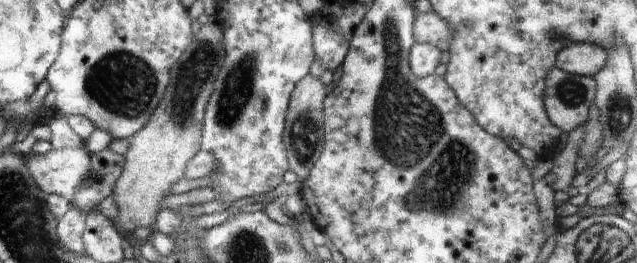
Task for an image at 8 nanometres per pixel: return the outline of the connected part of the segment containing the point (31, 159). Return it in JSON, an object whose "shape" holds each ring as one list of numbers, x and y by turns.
{"shape":[[52,148,46,154,33,154,33,156,25,156,24,164,30,170,36,186,41,192,50,195,56,194,66,200,71,201,76,188,80,186,82,178,86,178,86,174,90,172,90,154,80,148]]}

